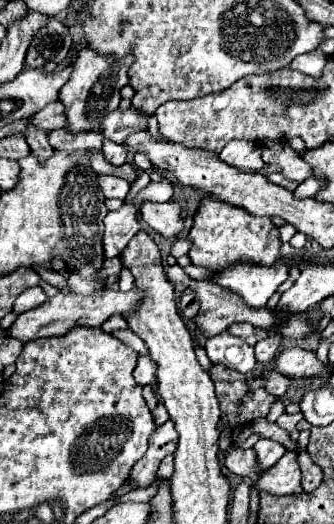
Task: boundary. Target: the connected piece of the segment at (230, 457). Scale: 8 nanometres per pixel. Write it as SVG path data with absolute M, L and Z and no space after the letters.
M229 446L227 448L227 454L225 454L225 466L233 472L233 474L239 474L243 478L251 478L253 482L259 478L259 468L257 468L257 462L255 462L255 450L253 448L237 448L237 446Z

